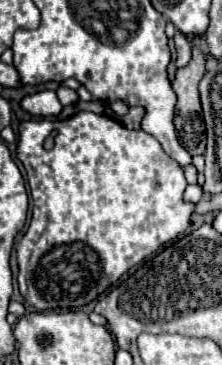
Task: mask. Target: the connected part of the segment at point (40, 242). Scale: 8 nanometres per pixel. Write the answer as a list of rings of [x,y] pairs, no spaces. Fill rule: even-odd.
[[[79,112],[61,122],[29,120],[19,126],[17,156],[27,170],[33,196],[33,218],[17,244],[17,280],[25,302],[37,310],[69,310],[89,304],[131,266],[155,254],[189,226],[193,204],[183,202],[187,188],[183,170],[143,130],[129,130],[113,118],[93,112]],[[49,138],[53,138],[53,146],[45,148]]]

